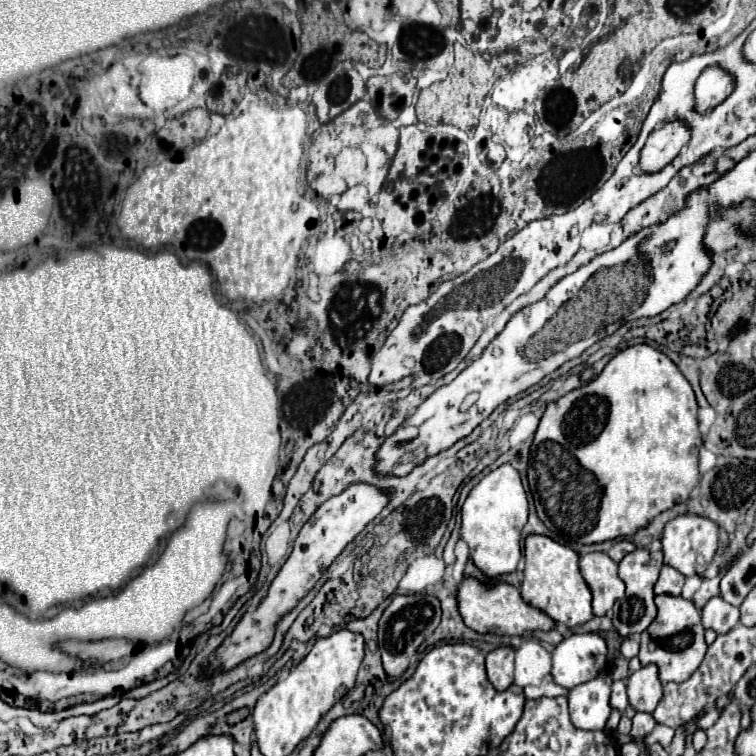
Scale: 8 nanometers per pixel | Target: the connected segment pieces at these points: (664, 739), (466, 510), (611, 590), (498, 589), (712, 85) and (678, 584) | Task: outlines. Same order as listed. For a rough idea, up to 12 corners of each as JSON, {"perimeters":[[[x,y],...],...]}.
{"perimeters":[[[658,724],[650,736],[644,737],[644,746],[670,746],[674,730]],[[510,464],[462,506],[460,540],[486,578],[516,572],[528,520]],[[604,552],[580,558],[594,616],[624,596],[618,564]],[[464,578],[458,608],[480,634],[524,636],[556,626],[504,582]],[[706,68],[694,86],[694,110],[706,114],[734,90],[722,68]],[[664,566],[654,592],[680,596],[684,576]]]}

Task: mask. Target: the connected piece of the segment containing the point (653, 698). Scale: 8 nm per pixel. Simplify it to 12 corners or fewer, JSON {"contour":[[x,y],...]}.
{"contour":[[654,664],[626,680],[630,706],[652,714],[662,698]]}

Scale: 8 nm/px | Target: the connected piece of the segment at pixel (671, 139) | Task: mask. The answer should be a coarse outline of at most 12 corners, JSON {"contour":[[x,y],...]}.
{"contour":[[682,122],[662,124],[640,152],[644,174],[660,172],[690,140]]}

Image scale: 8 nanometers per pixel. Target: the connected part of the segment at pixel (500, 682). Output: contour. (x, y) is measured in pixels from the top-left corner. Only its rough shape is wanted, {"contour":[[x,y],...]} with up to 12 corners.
{"contour":[[514,650],[486,656],[488,680],[496,690],[514,684]]}

